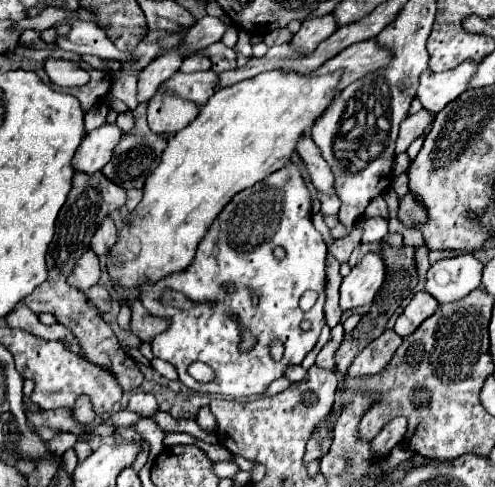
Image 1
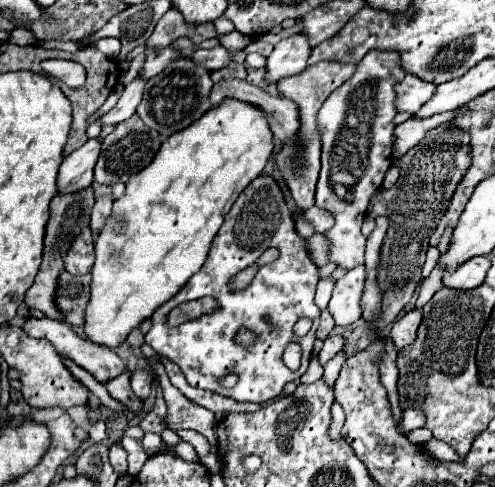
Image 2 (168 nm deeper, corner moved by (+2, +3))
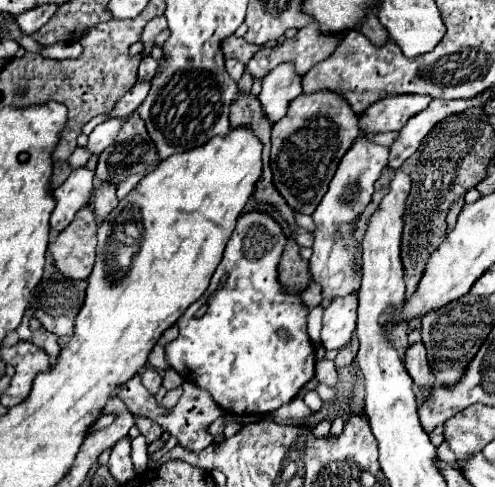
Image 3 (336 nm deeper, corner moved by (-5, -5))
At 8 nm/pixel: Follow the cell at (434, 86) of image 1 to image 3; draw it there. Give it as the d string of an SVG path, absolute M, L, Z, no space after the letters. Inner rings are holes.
M396 94L386 96L372 104L366 114L360 118L360 126L366 132L390 132L402 130L404 124L422 112L430 104L430 96L414 96L414 94Z

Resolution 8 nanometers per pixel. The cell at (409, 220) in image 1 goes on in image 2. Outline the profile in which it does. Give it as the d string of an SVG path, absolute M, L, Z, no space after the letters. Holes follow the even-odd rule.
M445 122L429 130L417 146L413 146L405 156L395 160L395 166L399 166L401 172L397 184L389 190L377 190L371 196L369 212L387 216L391 220L381 250L379 270L379 286L385 294L383 312L379 316L381 330L397 318L397 314L405 308L415 288L419 286L419 274L425 264L431 230L437 228L437 220L443 218L445 208L449 206L449 200L457 184L465 176L469 164L469 134L453 126L451 122Z

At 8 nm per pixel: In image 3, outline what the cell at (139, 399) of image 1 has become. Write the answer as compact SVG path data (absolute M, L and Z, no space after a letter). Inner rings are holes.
M148 366L148 368L140 374L140 378L142 378L144 388L146 388L152 396L156 396L156 392L158 392L160 386L162 386L162 376L160 376L160 372L154 370L152 366Z

